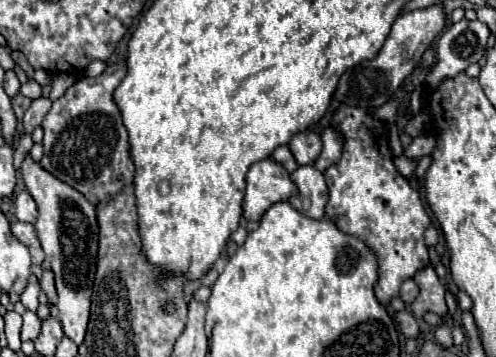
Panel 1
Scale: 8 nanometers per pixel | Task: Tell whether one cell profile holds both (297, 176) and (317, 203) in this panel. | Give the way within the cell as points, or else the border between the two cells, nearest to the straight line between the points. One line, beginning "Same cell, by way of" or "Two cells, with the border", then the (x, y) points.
Same cell, by way of (309, 176), (314, 195)

